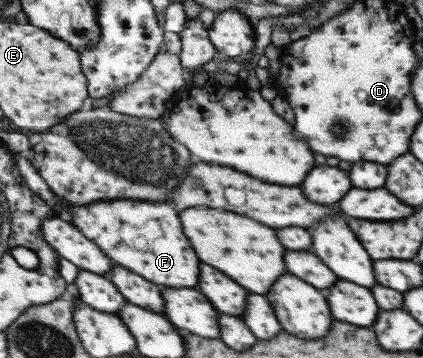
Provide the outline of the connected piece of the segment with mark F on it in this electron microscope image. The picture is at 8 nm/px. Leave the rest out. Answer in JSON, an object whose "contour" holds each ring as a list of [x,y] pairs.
{"contour":[[[103,200],[99,205],[73,205],[71,214],[79,230],[91,237],[115,263],[147,277],[148,281],[175,289],[198,289],[199,263],[195,249],[183,233],[180,212],[167,203]]]}

